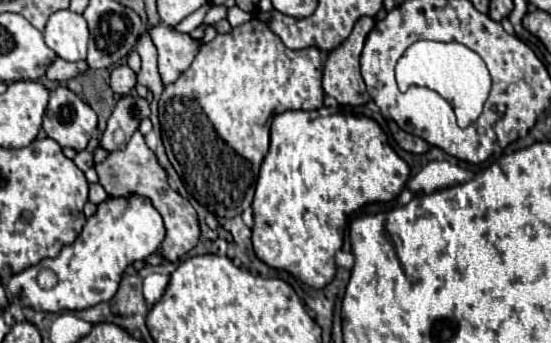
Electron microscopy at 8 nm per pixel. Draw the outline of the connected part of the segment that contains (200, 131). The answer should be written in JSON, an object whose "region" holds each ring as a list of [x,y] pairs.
{"region":[[[251,19],[239,27],[233,27],[229,33],[219,33],[211,43],[203,43],[199,53],[195,55],[193,63],[189,65],[187,71],[183,71],[179,75],[179,79],[171,85],[165,87],[161,101],[159,101],[159,123],[161,123],[161,133],[163,133],[163,143],[165,143],[165,151],[167,157],[171,161],[171,165],[175,167],[175,171],[179,173],[181,181],[185,183],[185,189],[203,205],[207,207],[211,213],[219,215],[219,217],[235,217],[241,215],[253,201],[253,193],[255,193],[255,181],[261,169],[261,163],[269,151],[269,121],[273,119],[273,115],[283,113],[287,109],[319,109],[323,105],[323,97],[325,91],[321,87],[321,71],[323,71],[323,61],[321,61],[321,51],[317,47],[309,47],[309,49],[301,49],[301,51],[293,51],[287,49],[281,39],[277,39],[277,35],[273,35],[273,31],[269,31],[269,27],[259,21],[259,19]]]}

